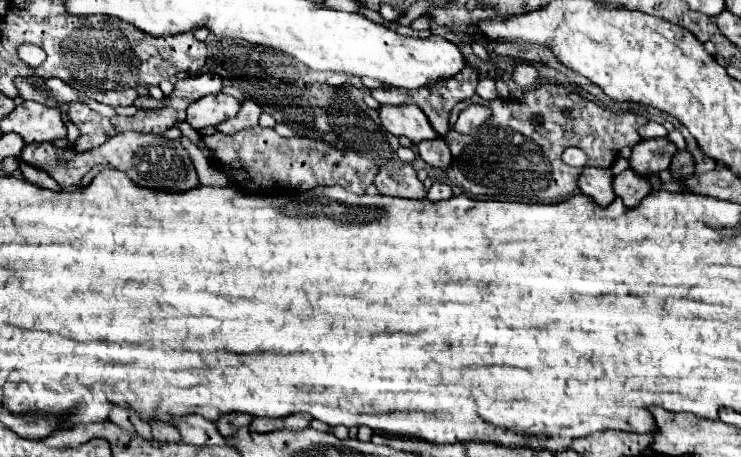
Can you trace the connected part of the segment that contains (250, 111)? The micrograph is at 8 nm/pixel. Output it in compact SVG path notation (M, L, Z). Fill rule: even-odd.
M246 100L238 112L238 116L222 122L216 126L218 132L224 132L224 134L232 134L232 132L238 132L242 128L252 128L258 124L258 118L260 118L260 106L252 100Z

